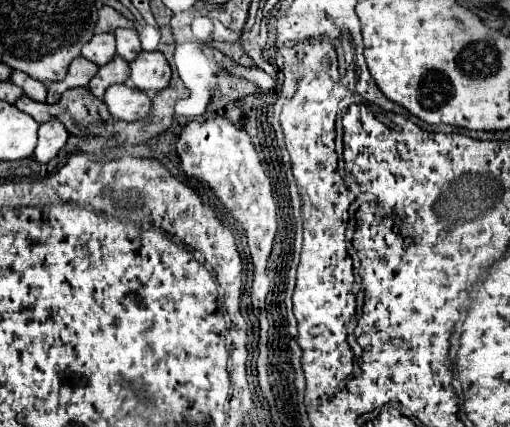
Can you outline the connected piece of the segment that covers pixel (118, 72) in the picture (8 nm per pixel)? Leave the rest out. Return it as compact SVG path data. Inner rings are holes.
M116 56L112 62L108 62L106 66L102 66L102 68L98 70L98 74L90 80L88 88L90 88L90 92L92 92L94 96L102 98L108 86L112 86L112 84L122 84L122 82L126 82L128 78L130 78L130 66L128 66L128 62L122 60L120 56Z

